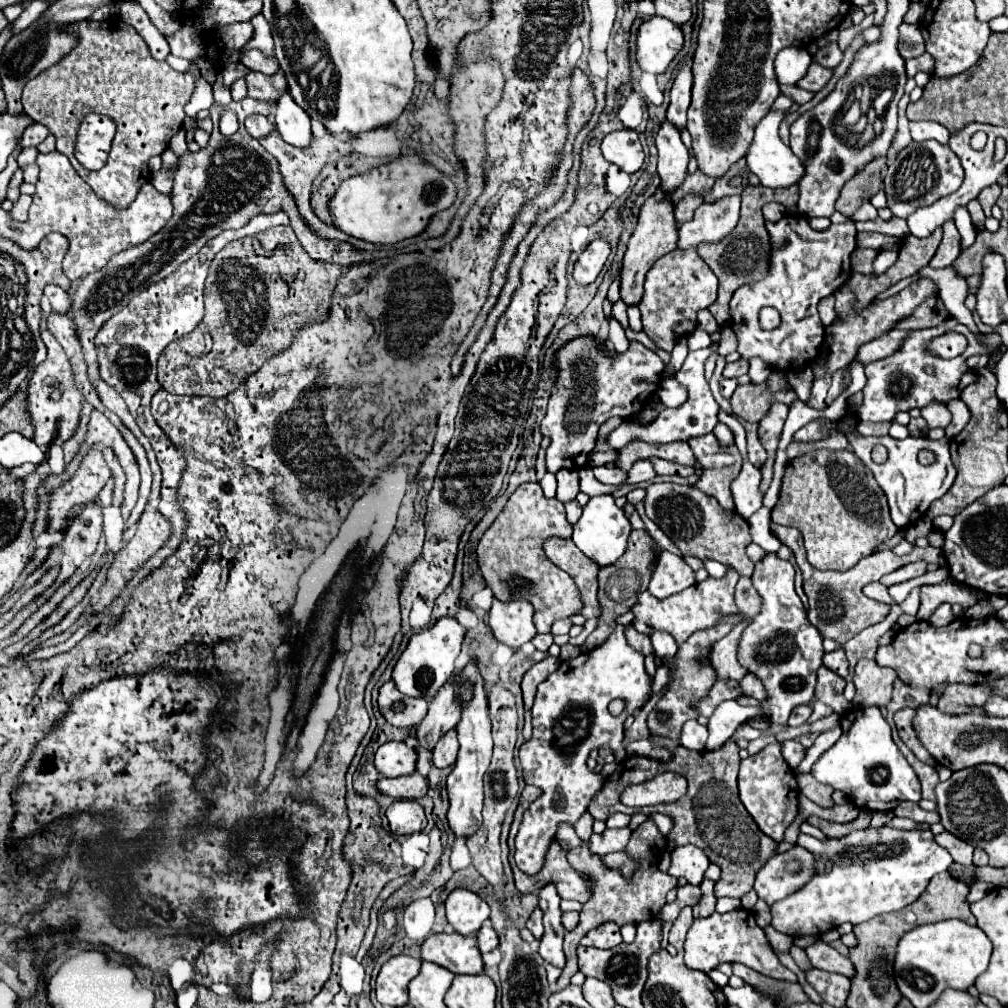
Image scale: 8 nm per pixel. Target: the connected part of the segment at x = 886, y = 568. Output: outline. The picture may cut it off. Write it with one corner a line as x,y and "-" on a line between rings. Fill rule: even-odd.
923,517
917,522
914,522
908,528
905,539
913,544
913,552
907,554
907,556
895,556
891,550
881,550
881,552
875,552
871,556
865,556
857,566
853,566
851,570
845,570
845,572
823,572
823,570
817,570
813,568
807,558
805,558
805,548
803,548
803,536
799,530
795,528
787,528
787,526
779,526
779,524
771,524
771,528
777,532
777,538
787,544
793,554
795,554
795,560
797,560
797,566
801,568
803,572
803,590
809,598
809,612
807,612
807,620
821,632
821,636
825,638
825,632
831,640
835,640
839,646
843,646
847,640
851,640
855,634
859,634
861,630
865,630
867,626
873,626
881,620
885,620
885,616
889,614
891,606
889,604
883,604
883,602
877,602
877,600
871,600
867,598
861,588
873,580
881,580
881,576
893,572
895,568
901,568
905,564
911,564
911,562
919,562
919,560
925,560
927,564
939,564
941,562
941,548
933,548
933,546
927,546
927,548
919,548
916,546
915,541
920,537
926,537
932,530
933,523
927,518

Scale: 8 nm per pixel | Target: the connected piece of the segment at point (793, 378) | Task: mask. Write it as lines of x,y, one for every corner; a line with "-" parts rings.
808,366
799,371
791,370
791,372
787,374
787,382
791,384
791,388
795,390
795,394
797,394
797,398
799,398
801,402
809,402
813,384
811,367

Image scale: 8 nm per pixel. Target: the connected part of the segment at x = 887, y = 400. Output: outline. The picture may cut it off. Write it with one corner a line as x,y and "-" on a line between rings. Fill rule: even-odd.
950,317
935,328
929,330
915,330
909,332
905,339
905,344
899,352
895,352
893,356
889,356
887,360
879,360
875,364
865,366
865,374
867,374
867,386
863,388
863,406
857,410
859,420
869,420
869,422
891,422
895,418
897,412
909,412
911,408
923,408
931,402
939,402
939,404
949,404
951,400
957,400
961,396
961,390
969,384
975,382
975,370
971,370
965,360
973,356
973,354
989,354
989,348
999,348
1001,338
997,334
989,334
985,336
987,346
981,344
975,334
969,332
967,326
957,322
955,318
-
947,332
959,332
965,334
967,339
967,350
951,360
943,360
939,356
927,354
927,344
937,338
943,336
-
925,366
933,366
935,374
929,376
925,372

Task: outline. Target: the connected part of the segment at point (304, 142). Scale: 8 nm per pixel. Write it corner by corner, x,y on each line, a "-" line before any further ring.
283,94
275,106
275,126
287,144
295,148
307,148
311,144
311,120
289,94

